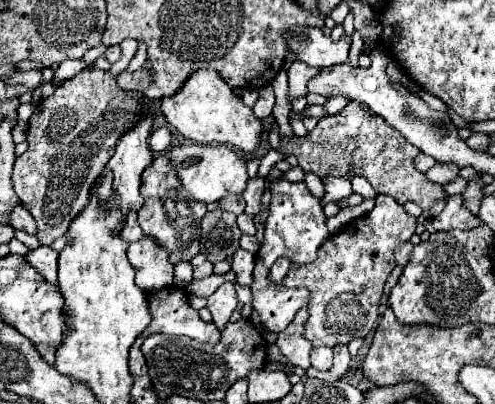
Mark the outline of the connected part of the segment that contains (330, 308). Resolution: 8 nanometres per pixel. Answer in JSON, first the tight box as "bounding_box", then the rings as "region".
{"bounding_box":[282,196,416,346],"region":[[[376,196],[376,208],[348,222],[340,232],[332,234],[318,250],[318,258],[310,264],[290,264],[282,284],[286,288],[304,286],[310,290],[310,320],[306,322],[306,338],[314,346],[344,346],[352,338],[366,338],[378,326],[380,298],[384,284],[394,268],[394,248],[414,236],[416,218],[406,214],[392,196]]]}

